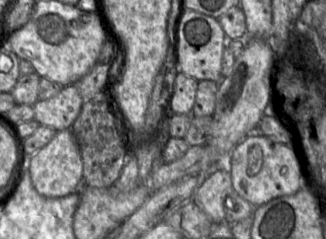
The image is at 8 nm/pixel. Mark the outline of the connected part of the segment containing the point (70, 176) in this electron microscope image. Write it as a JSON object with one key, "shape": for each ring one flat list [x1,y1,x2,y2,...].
{"shape":[[71,129,57,131,55,137,29,158,31,182,36,191,48,198,59,198,78,191,83,182,80,148]]}

